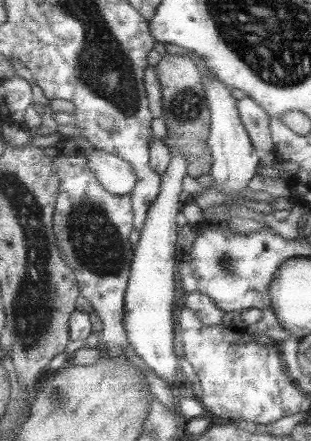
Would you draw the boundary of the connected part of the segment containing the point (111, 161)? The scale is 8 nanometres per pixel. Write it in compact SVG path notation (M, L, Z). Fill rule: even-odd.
M93 148L86 155L97 180L110 193L118 196L131 195L137 184L137 173L132 164L118 155Z

